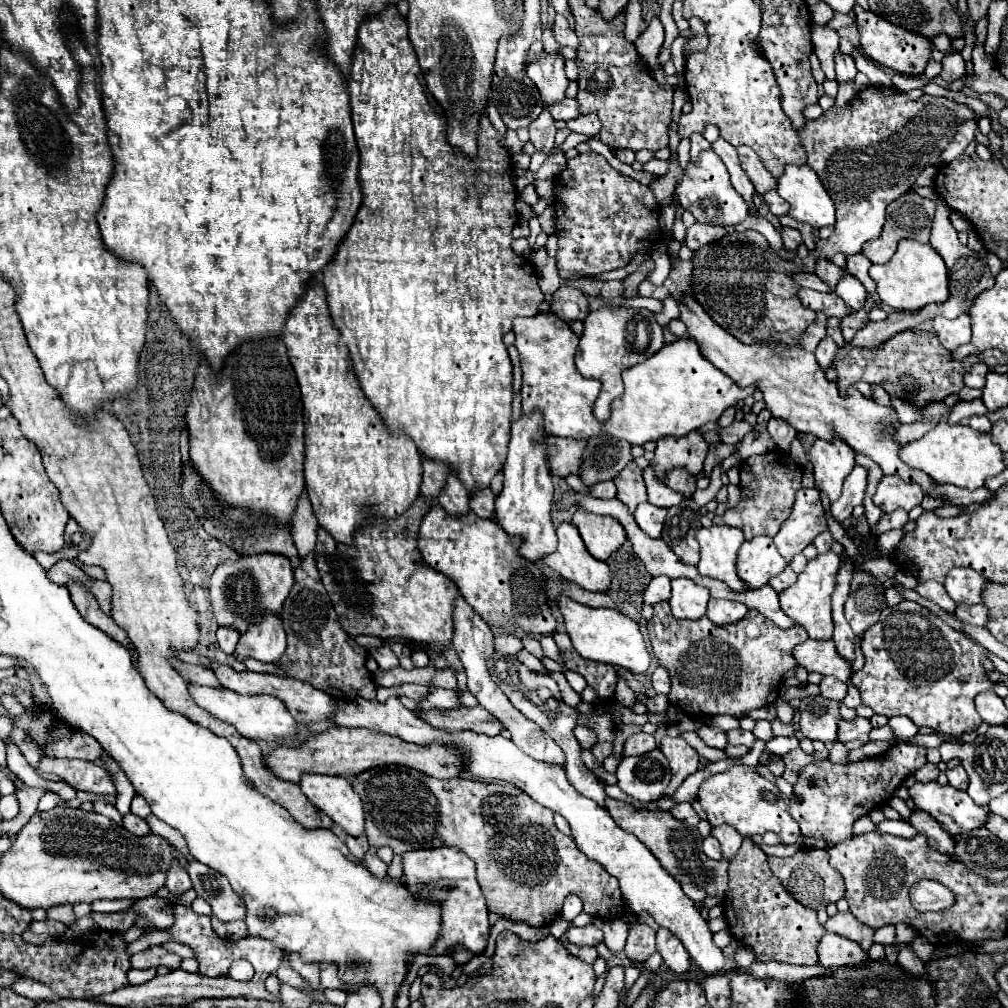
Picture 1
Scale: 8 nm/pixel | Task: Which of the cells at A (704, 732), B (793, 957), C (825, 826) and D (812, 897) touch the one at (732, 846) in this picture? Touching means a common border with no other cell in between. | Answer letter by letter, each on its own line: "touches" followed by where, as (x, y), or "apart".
A: apart
B: touches (739, 849)
C: apart
D: apart

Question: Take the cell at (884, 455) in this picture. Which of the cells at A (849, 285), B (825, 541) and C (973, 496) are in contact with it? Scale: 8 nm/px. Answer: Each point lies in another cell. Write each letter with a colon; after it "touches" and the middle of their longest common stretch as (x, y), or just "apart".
A: apart
B: apart
C: touches (934, 491)

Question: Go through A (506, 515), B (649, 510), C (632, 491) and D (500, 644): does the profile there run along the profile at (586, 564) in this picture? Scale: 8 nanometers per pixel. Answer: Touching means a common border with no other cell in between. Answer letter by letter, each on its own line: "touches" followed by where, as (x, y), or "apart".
A: touches (556, 546)
B: apart
C: apart
D: apart

